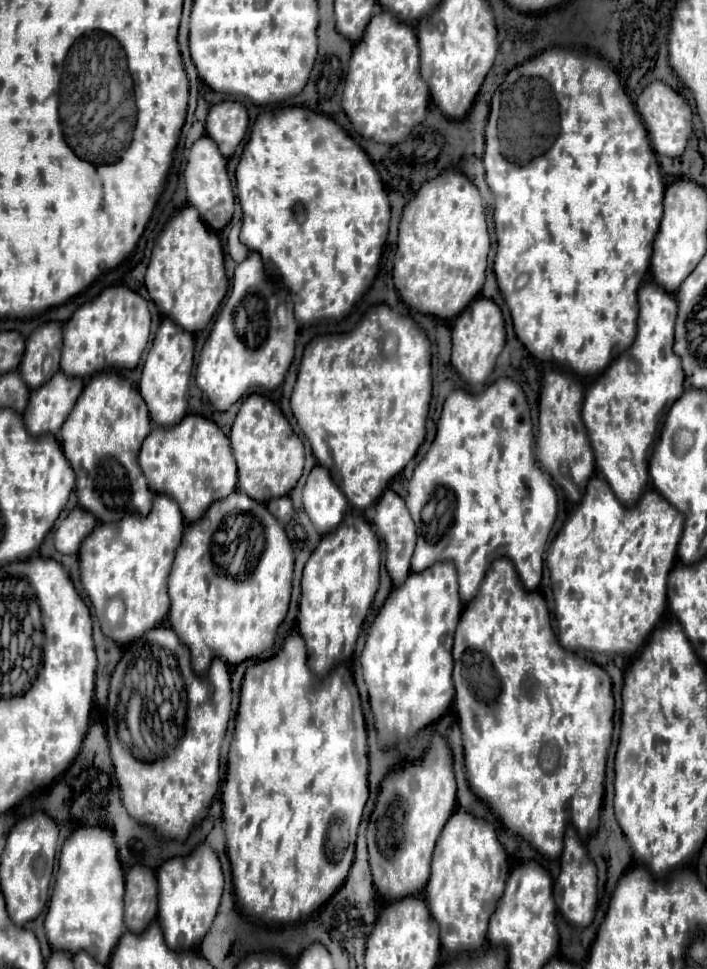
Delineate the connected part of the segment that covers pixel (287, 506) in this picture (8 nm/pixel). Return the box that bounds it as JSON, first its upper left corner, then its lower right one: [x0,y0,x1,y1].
[267,495,293,523]

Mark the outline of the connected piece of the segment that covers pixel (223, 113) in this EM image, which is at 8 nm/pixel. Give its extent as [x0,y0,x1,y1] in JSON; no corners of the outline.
[207,103,249,157]

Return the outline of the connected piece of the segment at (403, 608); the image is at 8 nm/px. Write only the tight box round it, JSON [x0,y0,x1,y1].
[361,561,463,745]

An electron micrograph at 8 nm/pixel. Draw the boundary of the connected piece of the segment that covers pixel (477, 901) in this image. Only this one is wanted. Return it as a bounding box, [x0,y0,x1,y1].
[425,811,509,951]

